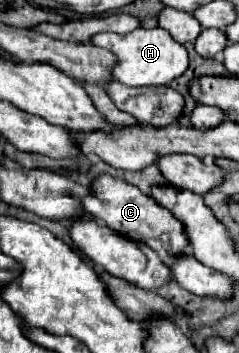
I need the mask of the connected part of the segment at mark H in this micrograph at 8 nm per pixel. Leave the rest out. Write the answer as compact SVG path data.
M137 28L135 32L129 32L129 34L111 34L111 32L105 32L105 34L97 34L93 36L91 44L95 46L101 46L101 48L107 48L111 50L117 58L119 58L119 64L115 66L115 80L119 80L121 84L125 86L169 86L175 78L179 78L187 68L189 68L189 56L187 56L187 50L183 44L175 42L167 30L163 28Z

